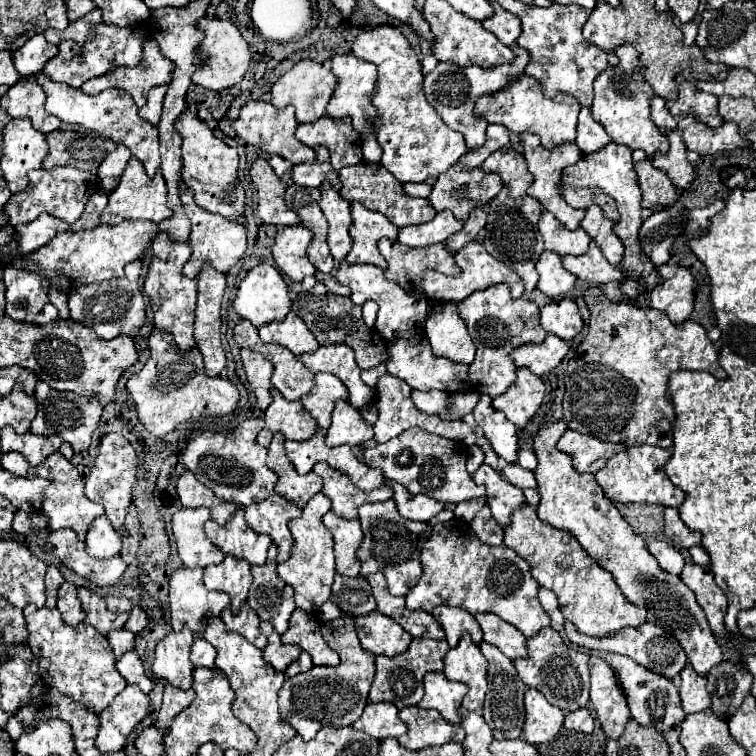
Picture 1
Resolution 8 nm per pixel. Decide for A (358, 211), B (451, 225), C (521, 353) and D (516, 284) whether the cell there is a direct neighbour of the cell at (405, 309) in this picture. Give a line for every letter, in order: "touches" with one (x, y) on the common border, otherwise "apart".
A: touches (364, 263)
B: apart
C: apart
D: touches (425, 295)

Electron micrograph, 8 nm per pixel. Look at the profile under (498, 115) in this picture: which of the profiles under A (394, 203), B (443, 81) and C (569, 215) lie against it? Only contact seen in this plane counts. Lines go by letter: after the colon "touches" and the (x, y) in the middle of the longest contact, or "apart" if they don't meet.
A: apart
B: touches (492, 93)
C: touches (541, 140)

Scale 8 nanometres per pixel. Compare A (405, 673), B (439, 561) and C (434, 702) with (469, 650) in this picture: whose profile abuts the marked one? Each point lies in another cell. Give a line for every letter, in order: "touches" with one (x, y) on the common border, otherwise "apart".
A: touches (443, 659)
B: apart
C: touches (457, 681)

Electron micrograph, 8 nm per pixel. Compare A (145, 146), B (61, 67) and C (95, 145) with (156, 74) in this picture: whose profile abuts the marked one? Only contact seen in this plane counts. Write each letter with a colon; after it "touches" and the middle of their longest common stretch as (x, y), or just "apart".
A: touches (109, 88)
B: touches (119, 67)
C: apart

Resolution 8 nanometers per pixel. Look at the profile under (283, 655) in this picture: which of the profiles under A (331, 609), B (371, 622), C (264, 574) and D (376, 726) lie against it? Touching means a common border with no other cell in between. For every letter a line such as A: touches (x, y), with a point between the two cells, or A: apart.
A: apart
B: apart
C: touches (272, 626)
D: apart

